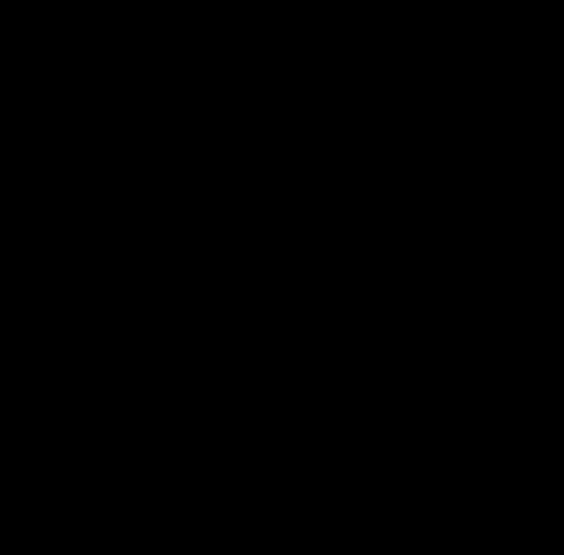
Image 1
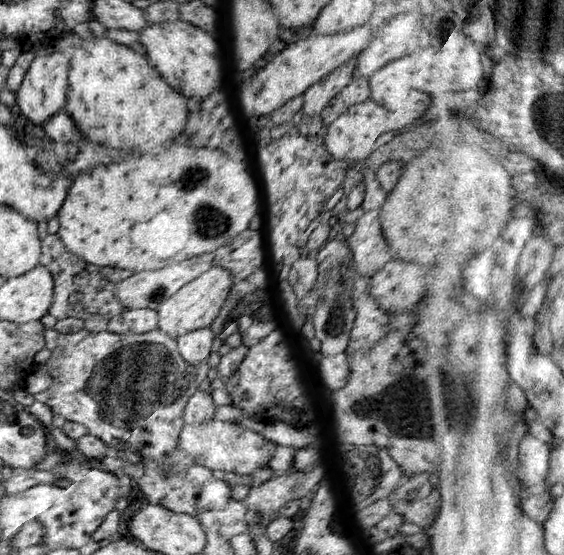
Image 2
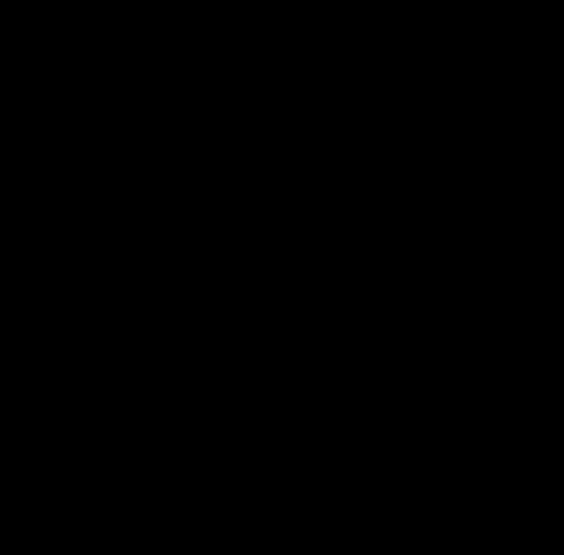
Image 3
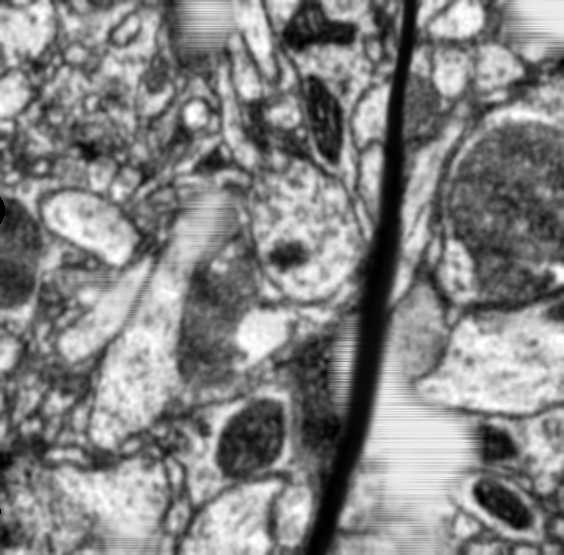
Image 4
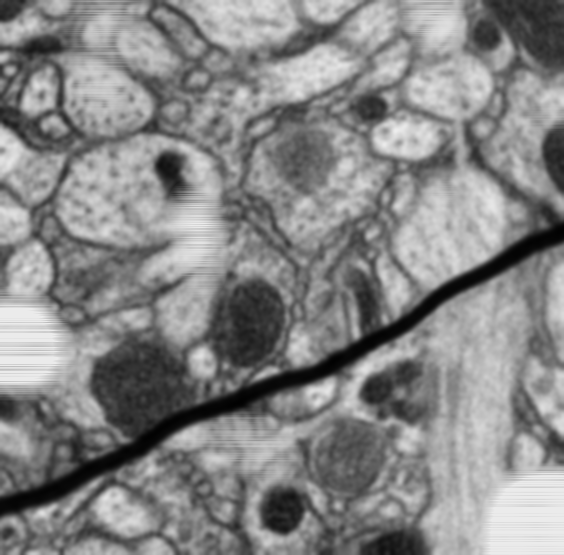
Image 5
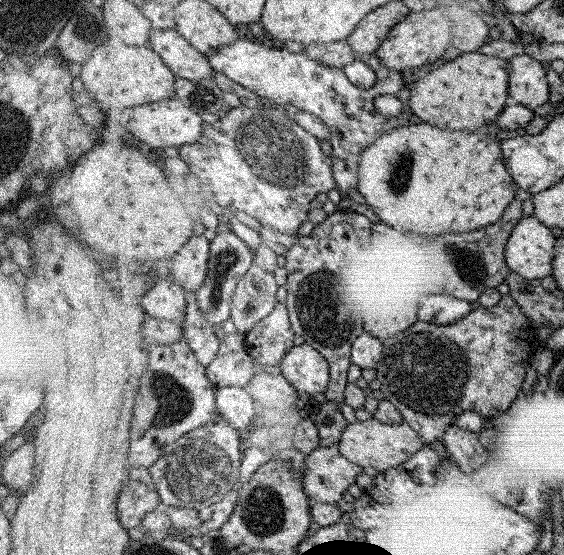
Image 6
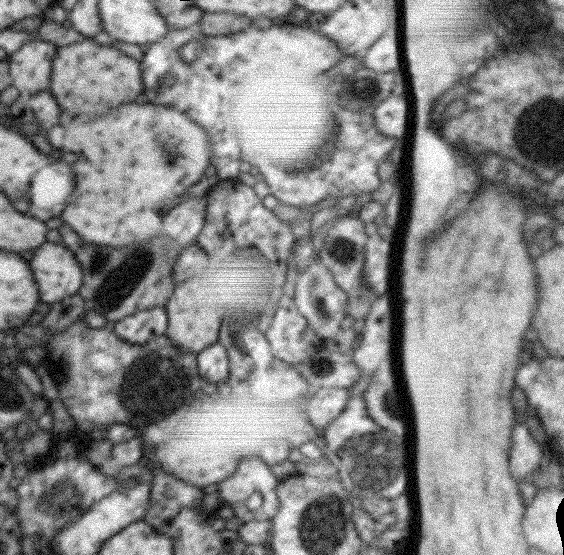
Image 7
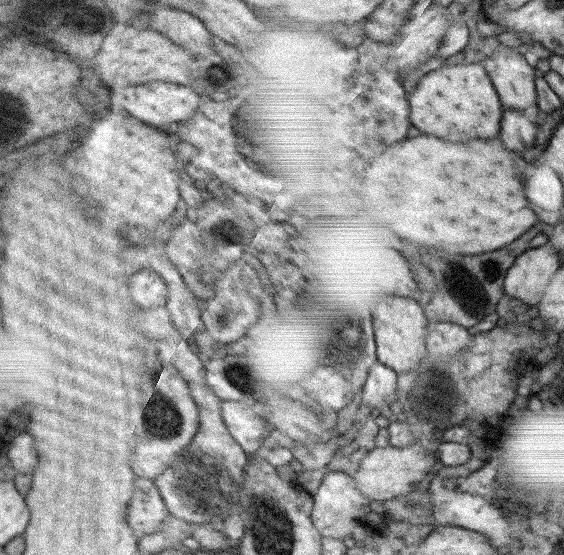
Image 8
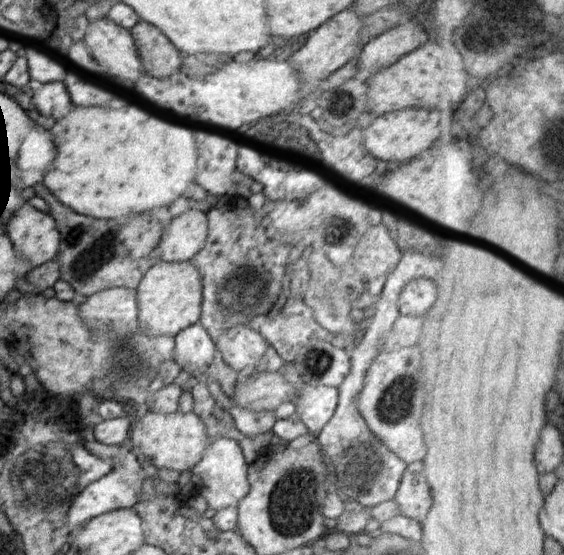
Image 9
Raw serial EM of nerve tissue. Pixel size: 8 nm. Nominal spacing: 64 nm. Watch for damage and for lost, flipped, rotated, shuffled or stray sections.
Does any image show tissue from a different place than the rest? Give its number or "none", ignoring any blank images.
4

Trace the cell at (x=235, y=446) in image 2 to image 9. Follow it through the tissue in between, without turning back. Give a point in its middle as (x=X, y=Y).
(x=176, y=442)

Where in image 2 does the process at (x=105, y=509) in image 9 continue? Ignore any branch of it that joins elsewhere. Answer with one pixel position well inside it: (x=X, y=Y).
(x=68, y=499)

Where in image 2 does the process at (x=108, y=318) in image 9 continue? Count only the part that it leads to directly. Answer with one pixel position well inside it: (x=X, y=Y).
(x=135, y=322)

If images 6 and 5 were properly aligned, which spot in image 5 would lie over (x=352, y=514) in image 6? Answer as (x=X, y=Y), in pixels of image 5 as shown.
(x=195, y=507)

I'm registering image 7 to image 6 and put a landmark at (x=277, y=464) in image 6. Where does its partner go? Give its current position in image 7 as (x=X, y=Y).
(x=310, y=482)

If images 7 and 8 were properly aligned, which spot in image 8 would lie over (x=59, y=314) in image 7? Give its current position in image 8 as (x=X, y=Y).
(x=519, y=317)

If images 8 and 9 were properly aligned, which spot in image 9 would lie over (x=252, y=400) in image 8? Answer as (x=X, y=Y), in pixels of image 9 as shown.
(x=312, y=381)

